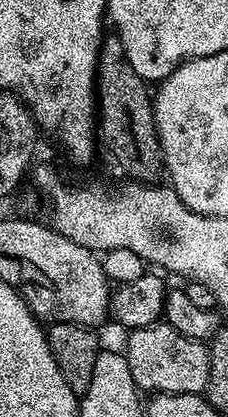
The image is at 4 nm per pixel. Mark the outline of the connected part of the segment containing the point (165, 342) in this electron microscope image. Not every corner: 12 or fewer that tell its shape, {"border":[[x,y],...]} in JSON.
{"border":[[166,321],[128,334],[143,393],[198,395],[208,344]]}

